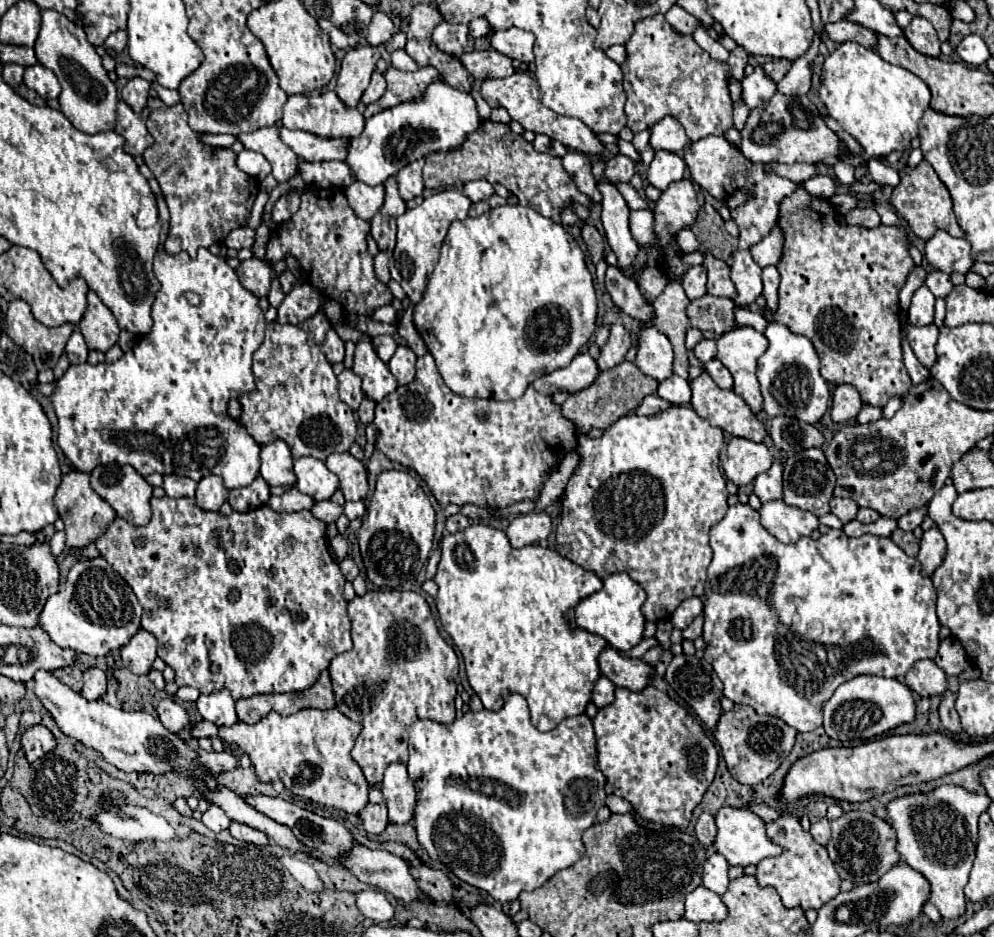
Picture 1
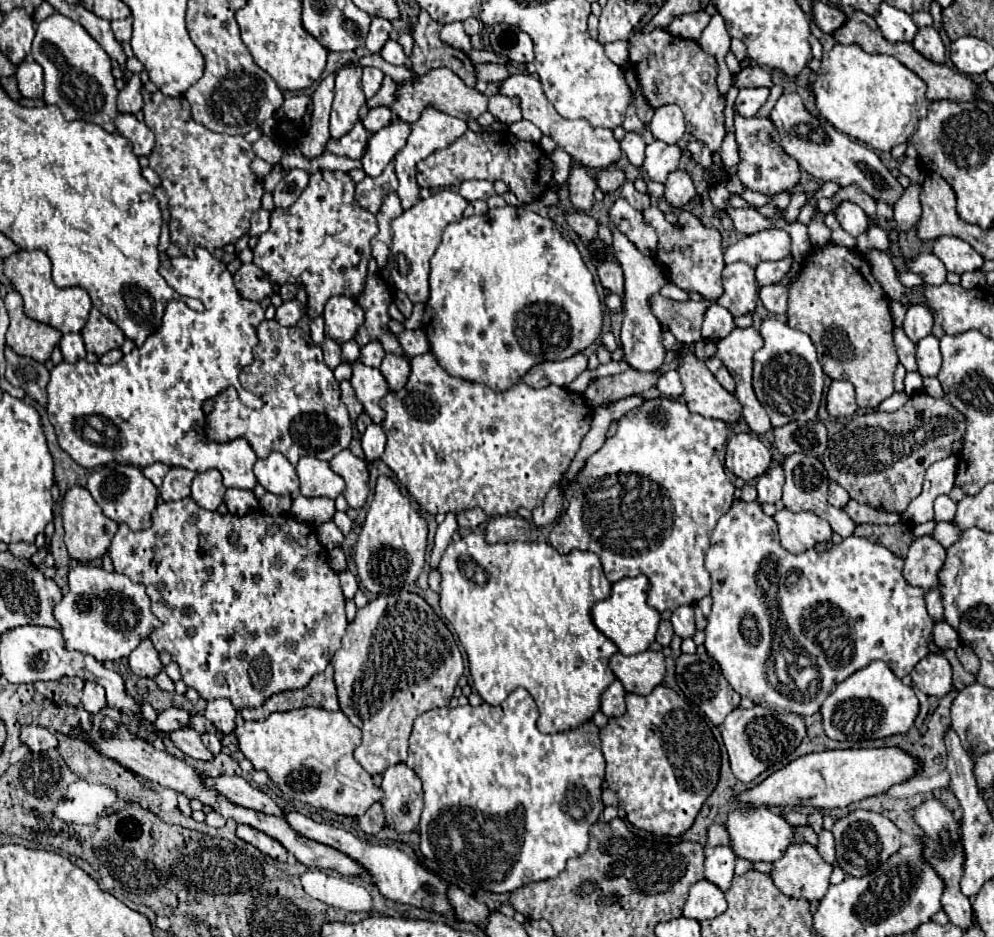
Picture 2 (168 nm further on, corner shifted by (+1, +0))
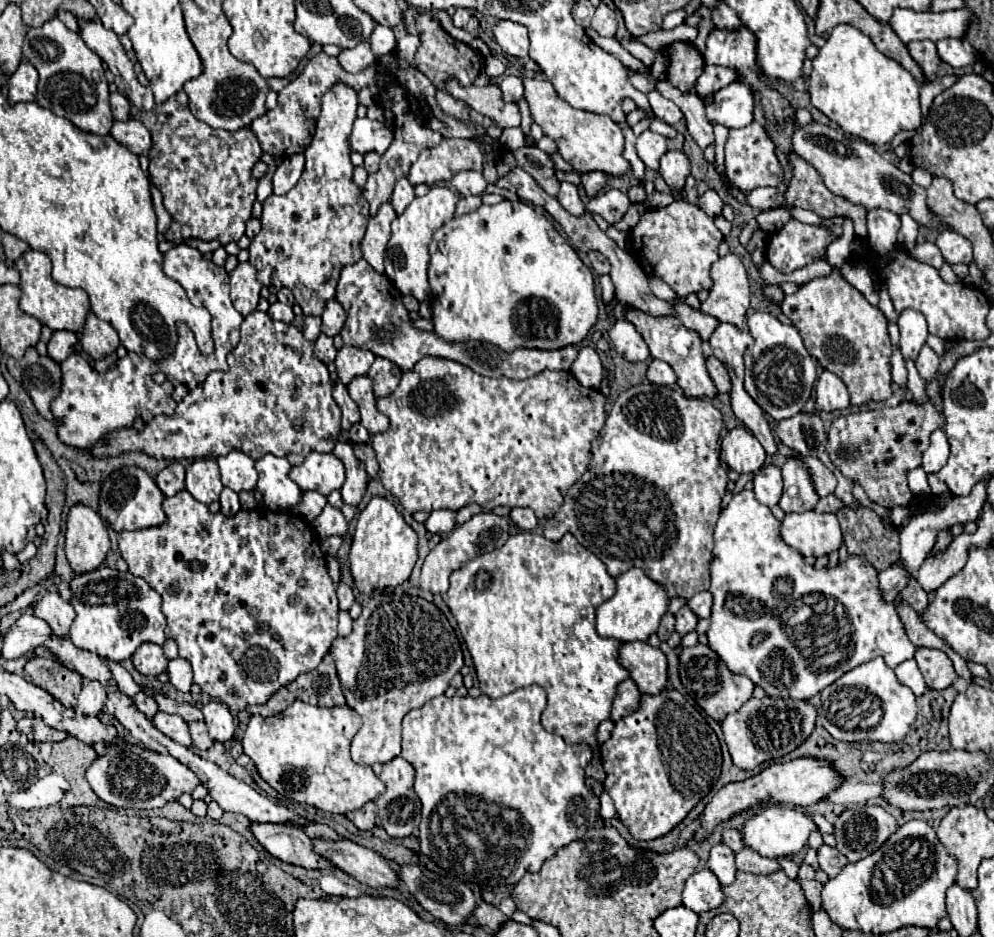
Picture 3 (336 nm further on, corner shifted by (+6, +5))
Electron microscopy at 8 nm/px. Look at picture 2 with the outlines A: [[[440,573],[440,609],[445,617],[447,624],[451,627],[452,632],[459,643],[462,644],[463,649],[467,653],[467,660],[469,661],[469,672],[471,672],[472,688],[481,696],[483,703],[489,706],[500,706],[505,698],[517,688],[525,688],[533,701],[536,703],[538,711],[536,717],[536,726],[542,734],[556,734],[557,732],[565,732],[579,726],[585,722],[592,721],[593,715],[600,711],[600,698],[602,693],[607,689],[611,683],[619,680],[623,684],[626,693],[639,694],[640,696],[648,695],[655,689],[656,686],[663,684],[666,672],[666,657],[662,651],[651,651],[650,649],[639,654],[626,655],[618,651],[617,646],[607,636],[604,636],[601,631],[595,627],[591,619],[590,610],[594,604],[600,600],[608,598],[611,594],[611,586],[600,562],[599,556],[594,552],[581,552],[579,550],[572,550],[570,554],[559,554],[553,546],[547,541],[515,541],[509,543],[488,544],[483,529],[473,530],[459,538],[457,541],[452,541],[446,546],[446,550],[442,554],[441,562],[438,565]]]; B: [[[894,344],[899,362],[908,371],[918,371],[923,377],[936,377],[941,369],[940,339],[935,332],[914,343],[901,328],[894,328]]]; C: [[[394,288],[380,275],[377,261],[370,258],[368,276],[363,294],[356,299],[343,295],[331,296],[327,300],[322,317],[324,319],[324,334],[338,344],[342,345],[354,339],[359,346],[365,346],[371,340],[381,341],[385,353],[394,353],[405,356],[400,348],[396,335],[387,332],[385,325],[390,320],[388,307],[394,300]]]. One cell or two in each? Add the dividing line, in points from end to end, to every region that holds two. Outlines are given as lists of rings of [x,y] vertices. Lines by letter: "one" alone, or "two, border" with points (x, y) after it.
A: two, border (617, 650), (607, 662), (615, 678)
B: two, border (916, 343), (915, 363), (918, 370)
C: two, border (356, 299), (356, 303), (363, 310), (364, 318), (363, 323), (353, 336), (354, 338)

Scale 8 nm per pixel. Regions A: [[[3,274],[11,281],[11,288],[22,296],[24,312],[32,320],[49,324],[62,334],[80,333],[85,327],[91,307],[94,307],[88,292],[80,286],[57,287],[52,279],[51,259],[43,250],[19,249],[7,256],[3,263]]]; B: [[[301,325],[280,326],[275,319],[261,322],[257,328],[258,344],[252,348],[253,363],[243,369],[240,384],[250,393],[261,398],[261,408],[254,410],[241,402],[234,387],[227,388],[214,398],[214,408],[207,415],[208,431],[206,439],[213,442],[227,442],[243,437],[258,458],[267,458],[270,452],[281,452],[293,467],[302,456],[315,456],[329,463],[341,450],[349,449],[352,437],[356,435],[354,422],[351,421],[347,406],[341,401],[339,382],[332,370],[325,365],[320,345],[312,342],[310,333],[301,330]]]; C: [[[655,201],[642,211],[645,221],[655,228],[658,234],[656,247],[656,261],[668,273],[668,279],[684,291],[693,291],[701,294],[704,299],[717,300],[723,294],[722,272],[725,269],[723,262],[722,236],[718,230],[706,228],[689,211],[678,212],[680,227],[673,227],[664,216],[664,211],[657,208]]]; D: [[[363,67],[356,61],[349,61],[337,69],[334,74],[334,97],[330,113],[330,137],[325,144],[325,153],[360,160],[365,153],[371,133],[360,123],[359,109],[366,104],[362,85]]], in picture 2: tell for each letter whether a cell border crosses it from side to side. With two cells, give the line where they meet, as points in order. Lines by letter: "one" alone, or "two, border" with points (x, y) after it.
A: one
B: one
C: one
D: two, border (359, 121), (340, 137), (329, 137)

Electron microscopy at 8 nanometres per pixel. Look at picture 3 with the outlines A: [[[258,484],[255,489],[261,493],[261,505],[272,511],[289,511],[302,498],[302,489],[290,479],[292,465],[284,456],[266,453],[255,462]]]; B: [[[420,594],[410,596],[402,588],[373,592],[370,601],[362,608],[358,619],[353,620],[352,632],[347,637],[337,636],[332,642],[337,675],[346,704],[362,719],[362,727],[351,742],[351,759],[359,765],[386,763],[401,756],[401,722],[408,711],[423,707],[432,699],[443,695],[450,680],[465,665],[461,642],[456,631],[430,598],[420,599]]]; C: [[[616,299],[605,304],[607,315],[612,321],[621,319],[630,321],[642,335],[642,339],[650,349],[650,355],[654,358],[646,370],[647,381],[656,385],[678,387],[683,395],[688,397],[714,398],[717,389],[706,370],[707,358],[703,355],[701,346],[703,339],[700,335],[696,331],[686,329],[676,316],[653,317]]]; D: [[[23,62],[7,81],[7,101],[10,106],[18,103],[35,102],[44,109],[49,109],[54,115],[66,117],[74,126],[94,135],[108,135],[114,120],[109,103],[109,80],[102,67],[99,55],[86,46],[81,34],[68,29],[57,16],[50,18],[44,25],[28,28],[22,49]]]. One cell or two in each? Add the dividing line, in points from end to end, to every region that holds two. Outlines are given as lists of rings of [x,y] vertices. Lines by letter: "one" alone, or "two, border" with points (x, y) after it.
A: one
B: one
C: two, border (654, 359), (663, 360), (673, 370), (676, 386)
D: two, border (23, 60), (27, 60), (33, 66), (38, 76), (35, 101)

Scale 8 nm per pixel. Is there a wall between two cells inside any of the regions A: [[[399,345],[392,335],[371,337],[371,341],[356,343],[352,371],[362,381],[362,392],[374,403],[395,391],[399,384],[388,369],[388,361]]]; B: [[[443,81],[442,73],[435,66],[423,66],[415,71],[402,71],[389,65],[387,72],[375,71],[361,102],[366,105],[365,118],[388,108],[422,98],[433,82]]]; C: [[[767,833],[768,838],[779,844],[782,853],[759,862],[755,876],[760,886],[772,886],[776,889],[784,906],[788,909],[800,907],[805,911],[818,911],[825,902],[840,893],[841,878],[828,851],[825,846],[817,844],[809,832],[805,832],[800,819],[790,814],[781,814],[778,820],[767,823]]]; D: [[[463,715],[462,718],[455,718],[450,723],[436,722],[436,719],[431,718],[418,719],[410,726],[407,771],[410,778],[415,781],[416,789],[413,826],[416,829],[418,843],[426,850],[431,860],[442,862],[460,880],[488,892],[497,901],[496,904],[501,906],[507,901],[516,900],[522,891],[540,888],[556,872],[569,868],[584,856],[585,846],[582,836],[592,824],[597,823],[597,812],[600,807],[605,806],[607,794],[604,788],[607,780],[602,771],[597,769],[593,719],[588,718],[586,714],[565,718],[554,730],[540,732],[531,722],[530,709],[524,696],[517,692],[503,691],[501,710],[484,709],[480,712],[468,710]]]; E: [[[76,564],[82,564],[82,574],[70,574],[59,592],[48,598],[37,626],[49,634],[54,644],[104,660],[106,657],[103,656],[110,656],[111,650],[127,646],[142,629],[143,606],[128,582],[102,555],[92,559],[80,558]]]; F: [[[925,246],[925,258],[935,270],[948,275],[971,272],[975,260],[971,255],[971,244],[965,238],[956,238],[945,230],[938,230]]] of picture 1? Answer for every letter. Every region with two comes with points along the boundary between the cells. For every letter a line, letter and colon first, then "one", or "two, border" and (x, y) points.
A: two, border (371, 340), (375, 354), (386, 363)
B: two, border (383, 73), (382, 75), (386, 83), (385, 89), (367, 107)
C: one
D: one
E: one
F: one

